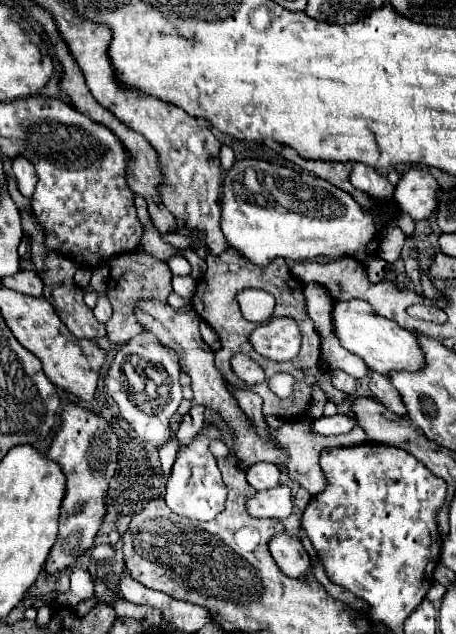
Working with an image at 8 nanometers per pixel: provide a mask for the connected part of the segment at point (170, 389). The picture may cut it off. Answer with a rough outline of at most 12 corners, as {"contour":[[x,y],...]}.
{"contour":[[153,333],[121,345],[105,391],[161,447],[183,399],[177,353]]}

